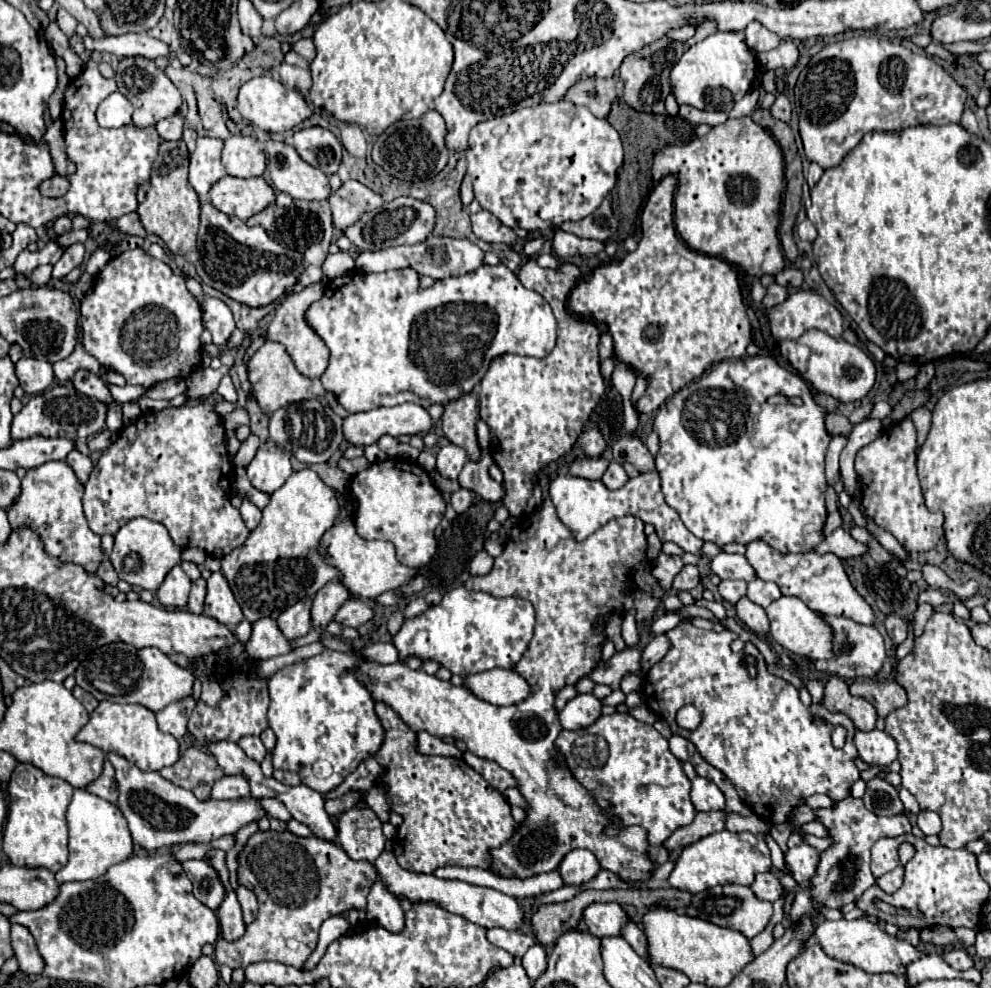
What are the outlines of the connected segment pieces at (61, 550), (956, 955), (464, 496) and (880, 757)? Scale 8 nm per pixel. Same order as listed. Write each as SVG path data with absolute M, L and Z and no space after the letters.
M47 462L35 470L27 470L27 476L21 480L21 494L7 514L13 528L29 524L37 530L45 542L45 550L51 556L81 564L89 574L93 574L99 558L103 558L103 554L99 554L101 538L87 526L81 496L83 484L77 480L73 468L67 462Z
M959 948L959 950L949 950L949 952L945 952L943 954L943 960L951 966L951 968L955 968L955 970L969 970L969 968L973 968L973 958L967 954L967 950L963 950L963 948Z
M459 488L459 490L455 490L451 494L451 504L453 504L453 508L455 508L457 514L463 514L463 510L469 508L471 500L473 500L473 492L465 490L465 488Z
M877 728L871 732L857 730L855 746L859 750L861 760L867 764L873 764L873 766L889 766L899 754L897 742L893 740L893 736L889 736L883 730L877 730Z

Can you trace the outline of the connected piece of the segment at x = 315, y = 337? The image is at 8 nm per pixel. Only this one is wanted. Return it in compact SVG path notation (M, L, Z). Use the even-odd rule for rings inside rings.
M319 282L307 286L299 294L291 294L289 298L285 298L283 302L279 302L275 306L275 318L269 324L269 328L267 328L267 338L273 340L273 342L281 342L287 348L289 356L293 358L297 370L303 376L307 376L307 378L319 378L327 370L327 366L329 366L329 348L319 338L319 334L309 326L309 322L305 318L307 308L313 302L317 302L321 296L323 296L323 284L319 284Z

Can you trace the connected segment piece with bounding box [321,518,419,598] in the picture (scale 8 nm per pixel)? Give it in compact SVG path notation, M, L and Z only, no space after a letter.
M351 520L337 522L327 534L323 536L323 556L327 562L337 566L343 572L343 584L349 588L349 592L359 594L363 598L377 598L387 590L399 588L413 580L419 572L419 568L409 568L401 564L395 556L395 546L387 540L363 540L355 534L355 526Z

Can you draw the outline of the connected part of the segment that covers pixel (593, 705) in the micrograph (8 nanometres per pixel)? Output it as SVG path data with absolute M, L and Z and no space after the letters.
M579 694L579 698L567 702L559 712L561 726L565 730L583 730L601 718L601 706L603 704L593 694Z

